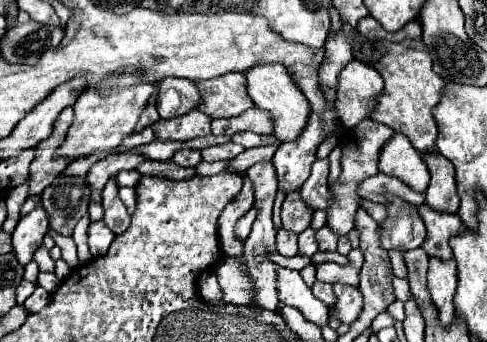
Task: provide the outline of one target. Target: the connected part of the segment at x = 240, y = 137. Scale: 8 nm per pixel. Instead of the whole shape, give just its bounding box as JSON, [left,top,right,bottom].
[231,131,275,149]

